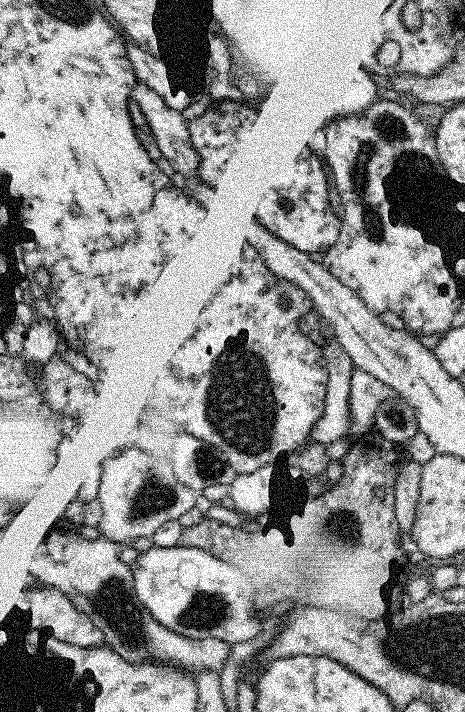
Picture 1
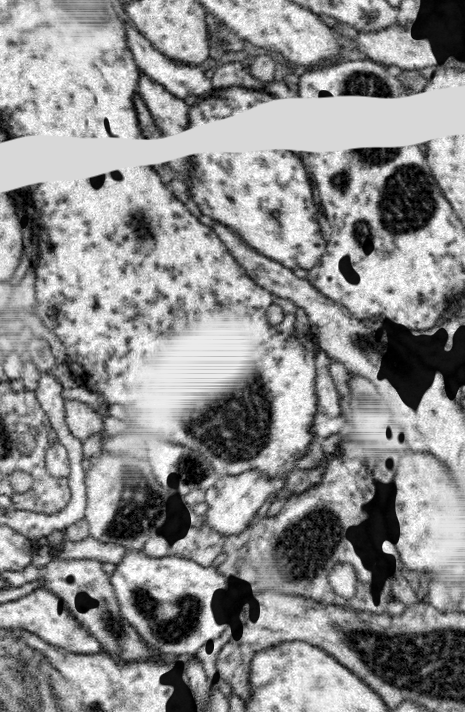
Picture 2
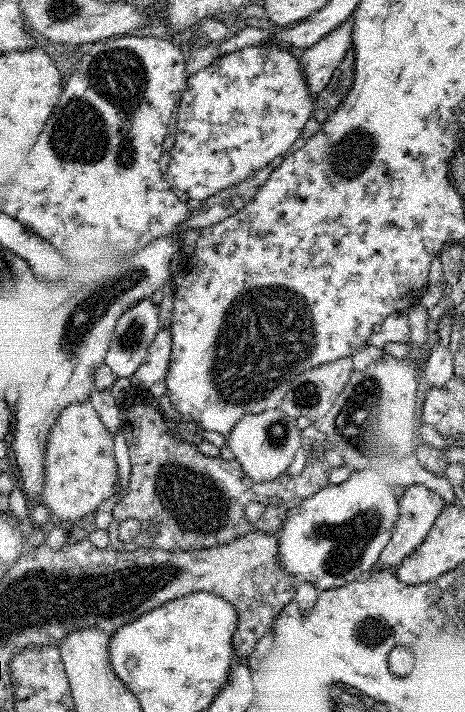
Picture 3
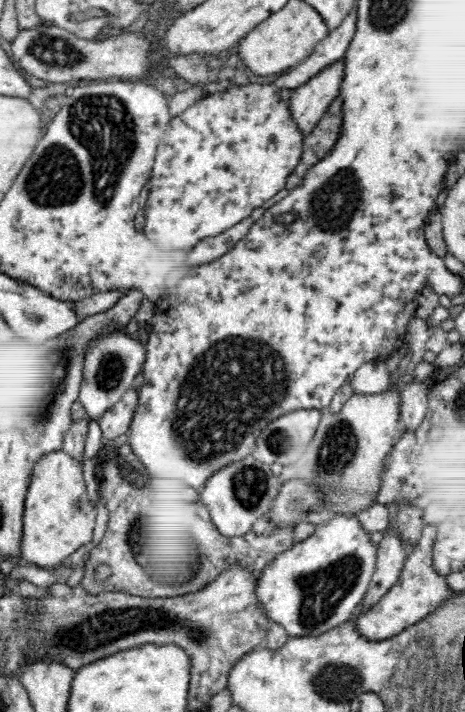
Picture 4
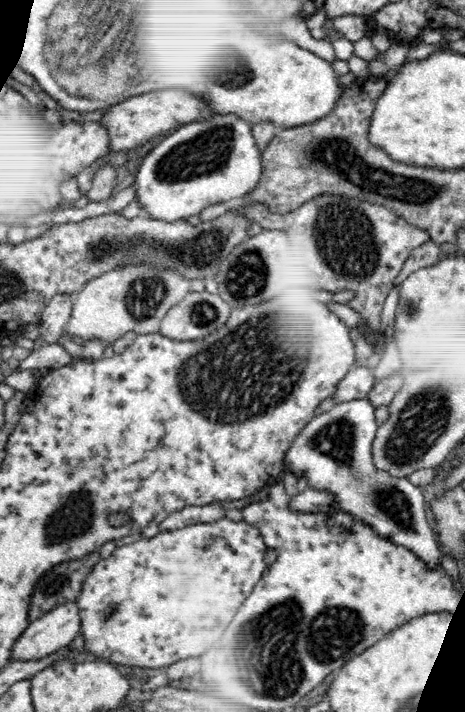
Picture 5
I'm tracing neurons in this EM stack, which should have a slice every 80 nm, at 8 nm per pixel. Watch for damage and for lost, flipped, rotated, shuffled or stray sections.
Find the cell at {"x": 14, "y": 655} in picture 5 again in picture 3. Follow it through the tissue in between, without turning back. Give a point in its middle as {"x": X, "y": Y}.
{"x": 319, "y": 62}

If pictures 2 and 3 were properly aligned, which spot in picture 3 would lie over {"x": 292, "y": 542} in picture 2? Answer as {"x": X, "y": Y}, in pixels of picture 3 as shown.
{"x": 203, "y": 492}

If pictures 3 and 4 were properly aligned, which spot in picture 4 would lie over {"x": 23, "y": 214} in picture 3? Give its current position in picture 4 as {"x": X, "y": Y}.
{"x": 0, "y": 257}

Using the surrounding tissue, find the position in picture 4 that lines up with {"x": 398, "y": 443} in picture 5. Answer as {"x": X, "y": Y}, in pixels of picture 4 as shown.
{"x": 52, "y": 378}

